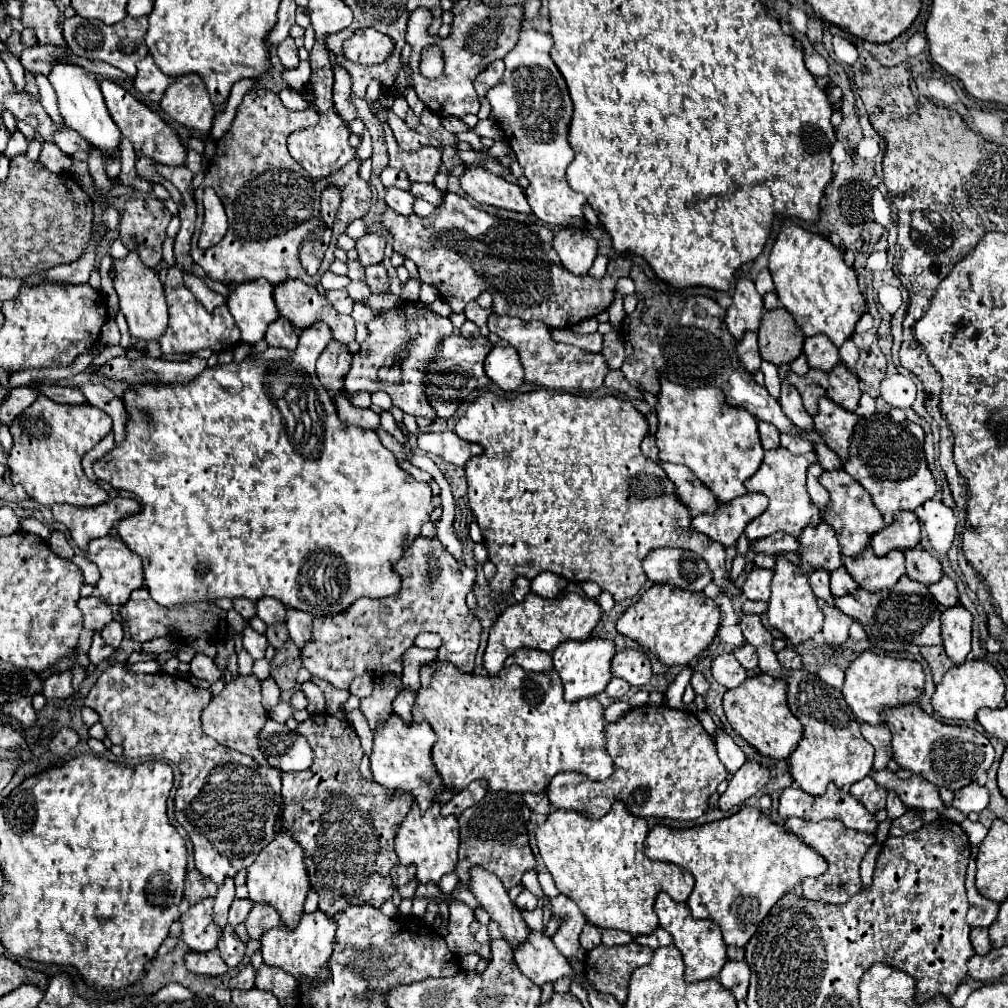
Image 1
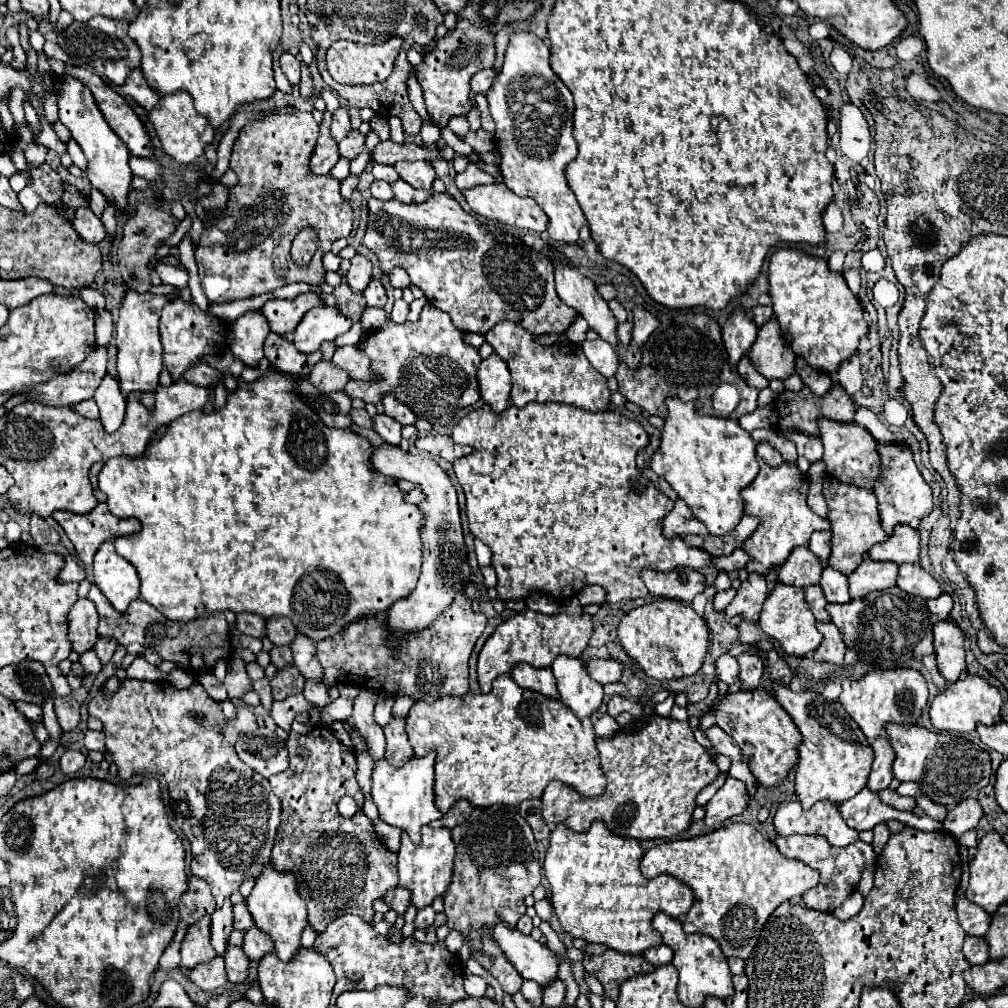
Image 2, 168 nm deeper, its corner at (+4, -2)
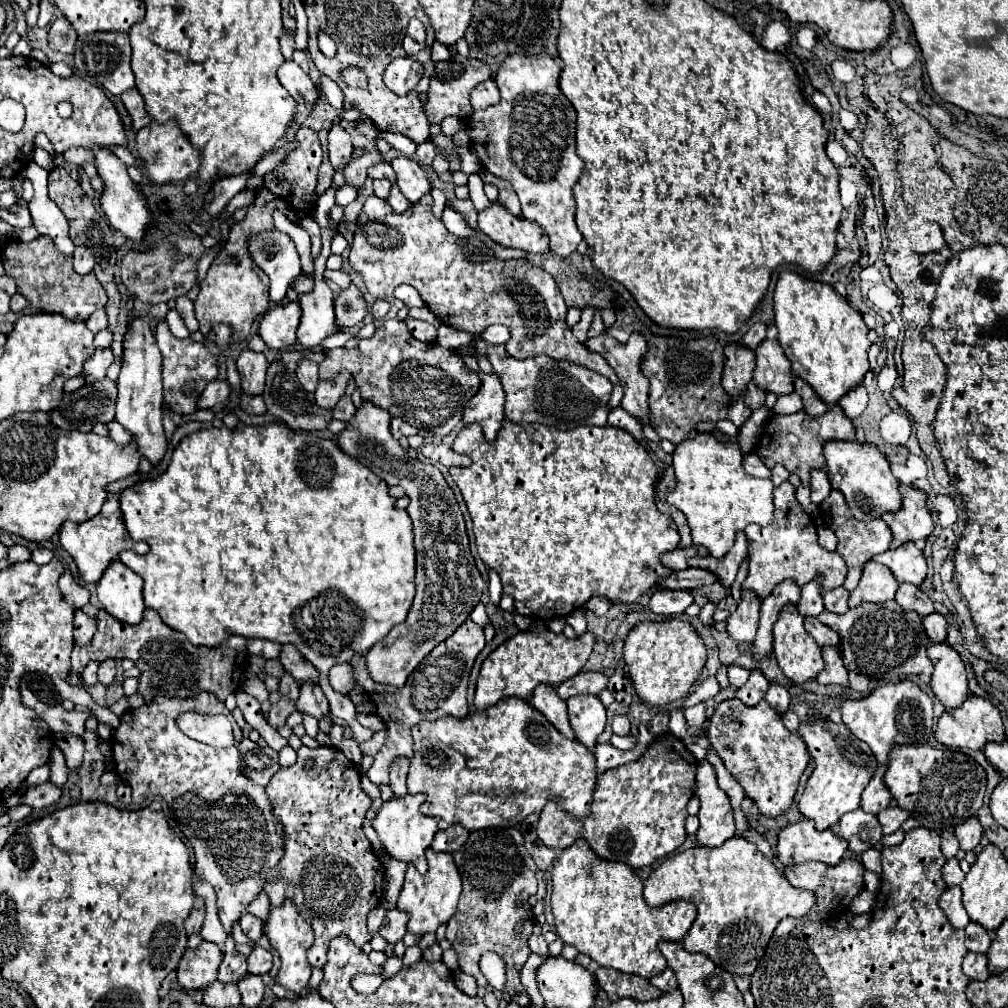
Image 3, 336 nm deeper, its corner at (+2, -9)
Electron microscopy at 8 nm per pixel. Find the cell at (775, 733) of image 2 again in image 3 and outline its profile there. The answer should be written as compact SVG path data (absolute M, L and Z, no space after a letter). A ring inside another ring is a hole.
M732 698L718 704L716 712L710 718L708 742L714 746L722 758L728 772L744 788L758 810L766 816L778 816L790 808L798 780L808 766L808 750L800 736L794 736L784 724L776 710L768 708L768 702L762 700L756 706L746 706L742 700Z

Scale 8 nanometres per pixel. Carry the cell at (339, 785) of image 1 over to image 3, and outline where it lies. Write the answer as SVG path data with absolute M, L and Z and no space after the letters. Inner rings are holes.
M302 746L298 750L298 760L294 766L280 768L268 784L266 794L274 806L276 818L284 824L284 856L266 876L266 894L272 904L282 904L290 898L298 912L310 922L314 930L314 944L308 950L308 962L322 968L326 960L326 948L330 940L338 934L346 934L352 942L362 948L370 940L366 926L366 916L370 910L378 908L384 898L384 866L374 854L368 838L362 832L362 822L370 806L370 796L360 786L360 772L352 760L348 760L338 748ZM312 758L316 764L310 772L304 770L304 760Z

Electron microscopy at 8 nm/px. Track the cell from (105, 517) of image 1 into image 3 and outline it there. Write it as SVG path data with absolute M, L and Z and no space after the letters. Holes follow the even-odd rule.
M110 496L106 500L106 504L102 506L102 512L98 516L94 516L92 520L88 522L82 522L82 524L76 524L76 522L64 522L60 532L60 544L62 548L76 560L76 566L78 566L78 572L80 572L80 578L88 584L96 584L102 576L102 572L106 570L106 566L118 558L118 552L122 550L134 550L138 554L146 554L148 552L148 544L146 542L136 542L128 536L126 528L124 528L124 522L122 522L122 516L120 516L120 504L118 504L118 496Z

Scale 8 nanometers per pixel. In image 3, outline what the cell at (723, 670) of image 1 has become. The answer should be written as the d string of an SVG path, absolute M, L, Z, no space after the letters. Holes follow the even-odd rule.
M728 666L728 680L730 680L730 686L732 688L740 688L746 684L750 672L746 668L740 668L740 666Z

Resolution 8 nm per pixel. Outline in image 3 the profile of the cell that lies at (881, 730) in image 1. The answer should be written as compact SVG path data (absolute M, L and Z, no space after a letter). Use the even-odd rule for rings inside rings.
M886 764L878 766L878 770L874 772L870 784L864 788L864 792L862 792L862 810L864 812L878 814L892 800L892 794L888 792L888 788L884 784L884 772L886 772Z

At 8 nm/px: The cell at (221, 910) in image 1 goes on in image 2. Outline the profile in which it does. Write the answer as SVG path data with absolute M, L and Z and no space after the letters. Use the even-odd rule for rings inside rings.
M226 899L224 905L220 909L216 909L216 913L212 915L212 947L214 947L216 955L222 957L232 931L234 931L234 927L232 927L232 903L230 903L230 899Z

